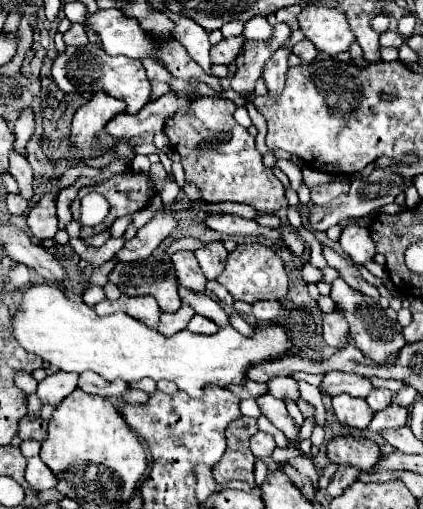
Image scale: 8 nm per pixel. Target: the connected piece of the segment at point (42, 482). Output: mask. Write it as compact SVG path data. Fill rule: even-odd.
M31 457L27 461L25 477L27 477L29 485L33 489L37 489L37 491L45 491L57 487L57 477L51 473L51 469L39 457Z

